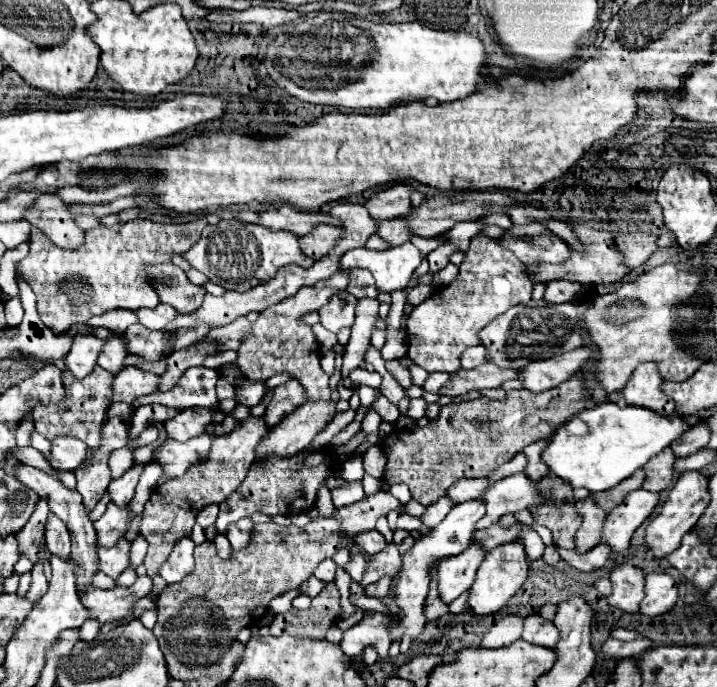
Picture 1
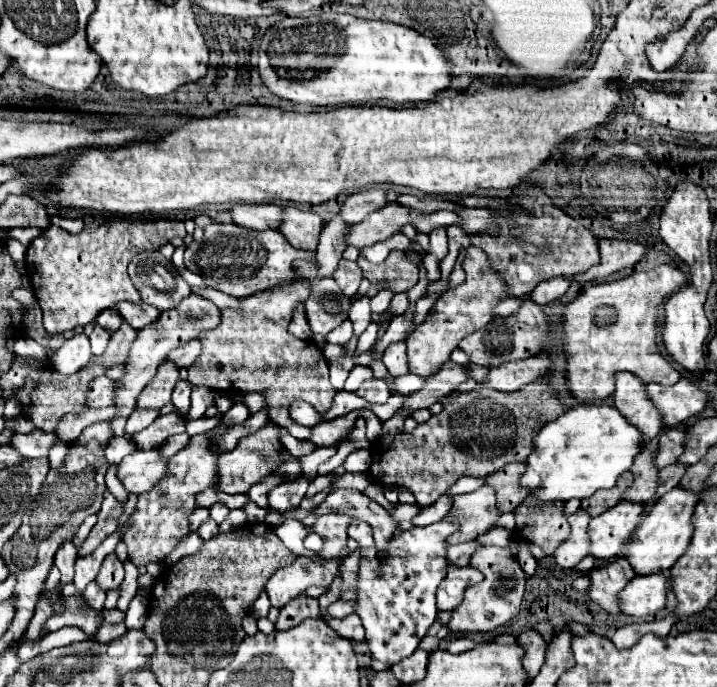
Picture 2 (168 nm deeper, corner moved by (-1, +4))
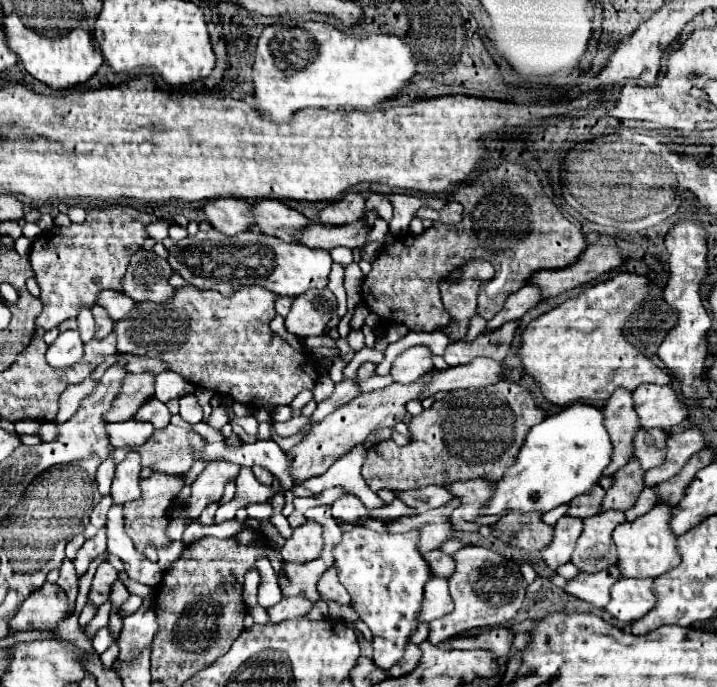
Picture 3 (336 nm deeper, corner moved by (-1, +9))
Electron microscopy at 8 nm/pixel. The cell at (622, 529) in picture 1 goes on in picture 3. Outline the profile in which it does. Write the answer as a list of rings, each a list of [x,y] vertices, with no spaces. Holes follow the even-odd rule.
[[[606,510],[594,518],[584,518],[584,532],[576,542],[572,564],[584,572],[598,572],[616,562],[612,530],[626,522],[622,510]]]

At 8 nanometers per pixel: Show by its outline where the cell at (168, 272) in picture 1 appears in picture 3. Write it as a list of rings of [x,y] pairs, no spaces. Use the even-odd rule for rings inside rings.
[[[140,248],[128,266],[128,272],[122,282],[124,294],[134,298],[136,302],[168,302],[174,296],[174,286],[168,284],[172,276],[170,264],[166,258],[156,256],[154,250]]]

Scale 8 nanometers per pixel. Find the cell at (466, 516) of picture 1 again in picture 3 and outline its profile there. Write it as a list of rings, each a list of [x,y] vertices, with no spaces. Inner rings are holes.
[[[356,526],[342,534],[342,542],[334,550],[340,584],[352,596],[352,606],[360,620],[372,630],[374,662],[388,670],[398,660],[410,642],[410,636],[420,624],[420,608],[424,600],[424,586],[432,578],[430,564],[418,550],[420,530],[406,534],[378,534],[370,528]]]

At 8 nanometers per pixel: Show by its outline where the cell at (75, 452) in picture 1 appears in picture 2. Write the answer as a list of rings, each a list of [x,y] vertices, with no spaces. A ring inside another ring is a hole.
[[[34,429],[32,433],[14,433],[10,437],[10,445],[22,455],[22,457],[44,457],[48,455],[50,447],[54,443],[58,443],[60,439],[56,437],[56,433],[46,433],[40,429]]]

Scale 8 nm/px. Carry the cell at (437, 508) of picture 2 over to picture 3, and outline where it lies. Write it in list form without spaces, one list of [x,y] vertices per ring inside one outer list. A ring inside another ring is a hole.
[[[396,498],[396,500],[394,500],[392,504],[388,504],[384,510],[370,512],[370,518],[380,518],[380,520],[398,520],[398,518],[408,516],[408,514],[416,514],[416,508],[406,506],[400,498]]]

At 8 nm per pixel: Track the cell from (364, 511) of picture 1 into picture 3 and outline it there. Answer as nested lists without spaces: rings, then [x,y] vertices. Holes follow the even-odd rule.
[[[308,520],[304,526],[294,528],[292,538],[288,538],[286,544],[282,546],[282,558],[286,562],[308,562],[318,558],[322,550],[324,550],[322,524]]]

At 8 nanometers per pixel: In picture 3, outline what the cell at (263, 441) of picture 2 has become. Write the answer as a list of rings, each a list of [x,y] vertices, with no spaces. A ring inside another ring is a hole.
[[[210,462],[192,482],[192,498],[184,516],[196,520],[204,506],[218,502],[220,496],[224,494],[226,484],[234,480],[240,474],[240,470],[242,466],[232,462]]]

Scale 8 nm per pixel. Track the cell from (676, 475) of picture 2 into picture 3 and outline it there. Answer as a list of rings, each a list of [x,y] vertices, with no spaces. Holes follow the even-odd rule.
[[[646,486],[646,488],[640,492],[640,496],[638,496],[638,506],[630,508],[630,510],[626,512],[626,518],[628,518],[628,520],[636,520],[638,516],[646,514],[654,504],[658,504],[656,488],[654,488],[654,486]]]

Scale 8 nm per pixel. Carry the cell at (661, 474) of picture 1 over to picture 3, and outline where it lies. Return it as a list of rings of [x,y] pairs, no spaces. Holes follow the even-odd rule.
[[[630,458],[630,462],[614,474],[614,484],[606,492],[602,510],[610,510],[610,508],[630,510],[636,504],[642,488],[644,488],[644,470],[638,466],[636,458]]]

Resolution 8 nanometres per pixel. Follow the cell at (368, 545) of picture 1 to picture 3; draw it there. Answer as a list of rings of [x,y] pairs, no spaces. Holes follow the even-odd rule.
[[[342,496],[332,504],[332,516],[342,522],[356,524],[360,520],[368,520],[368,510],[356,496]]]

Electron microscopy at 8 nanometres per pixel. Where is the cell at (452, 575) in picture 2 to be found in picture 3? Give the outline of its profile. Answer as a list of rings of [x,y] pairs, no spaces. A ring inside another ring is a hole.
[[[430,578],[424,590],[424,602],[420,610],[420,622],[432,622],[434,618],[442,618],[454,610],[454,602],[448,590],[448,578]]]

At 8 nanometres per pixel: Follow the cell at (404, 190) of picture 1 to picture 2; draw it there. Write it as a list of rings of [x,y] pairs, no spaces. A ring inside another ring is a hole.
[[[362,189],[346,197],[340,217],[344,223],[354,225],[366,219],[366,215],[374,213],[382,205],[386,205],[386,197],[382,189]]]

